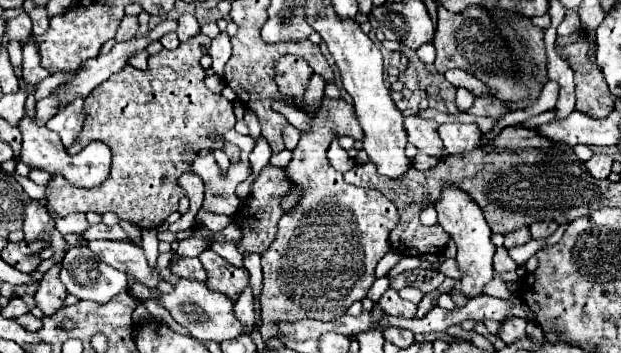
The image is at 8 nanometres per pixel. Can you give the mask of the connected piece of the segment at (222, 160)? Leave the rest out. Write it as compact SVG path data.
M204 149L204 150L201 150L199 152L199 155L200 156L206 156L206 155L211 154L211 153L215 157L218 165L220 166L219 168L223 171L227 171L229 169L229 166L231 163L230 163L229 158L227 157L227 155L223 151Z

